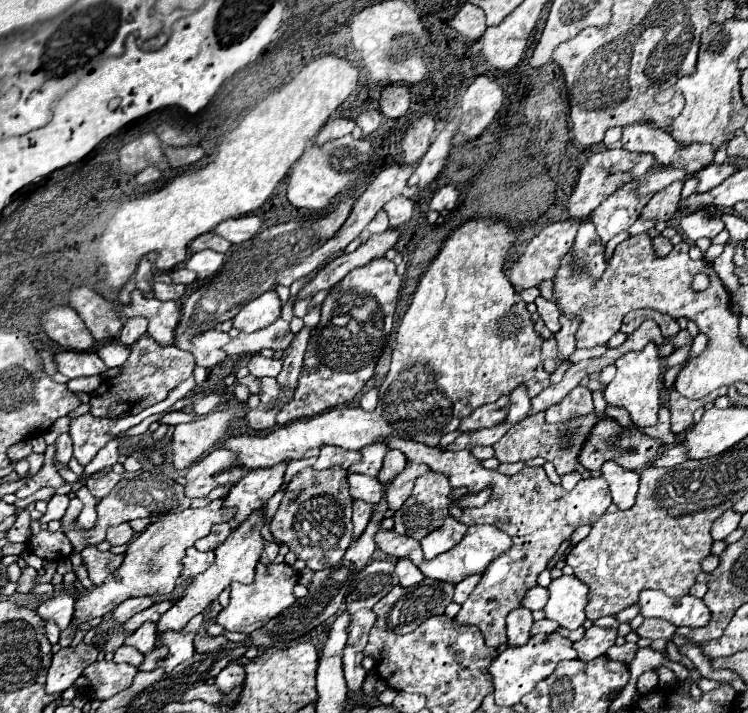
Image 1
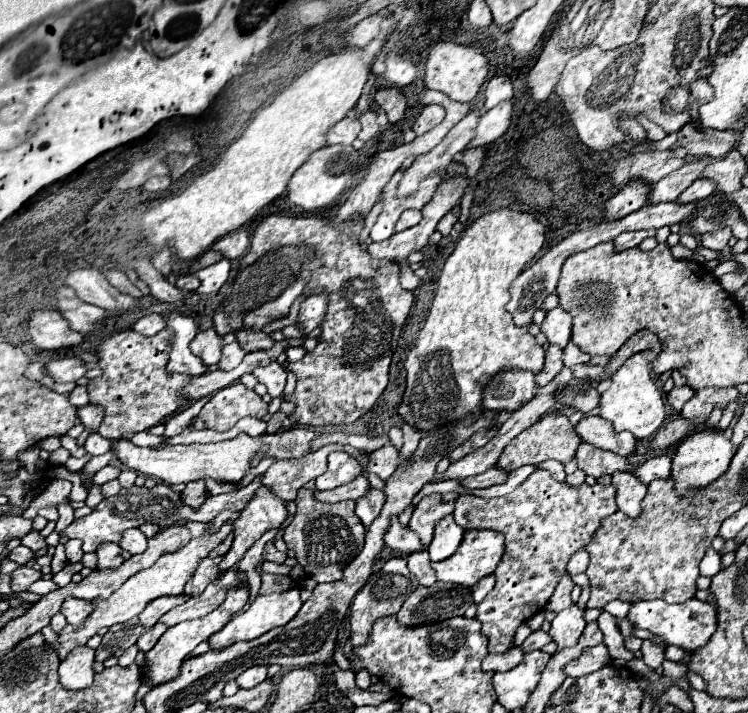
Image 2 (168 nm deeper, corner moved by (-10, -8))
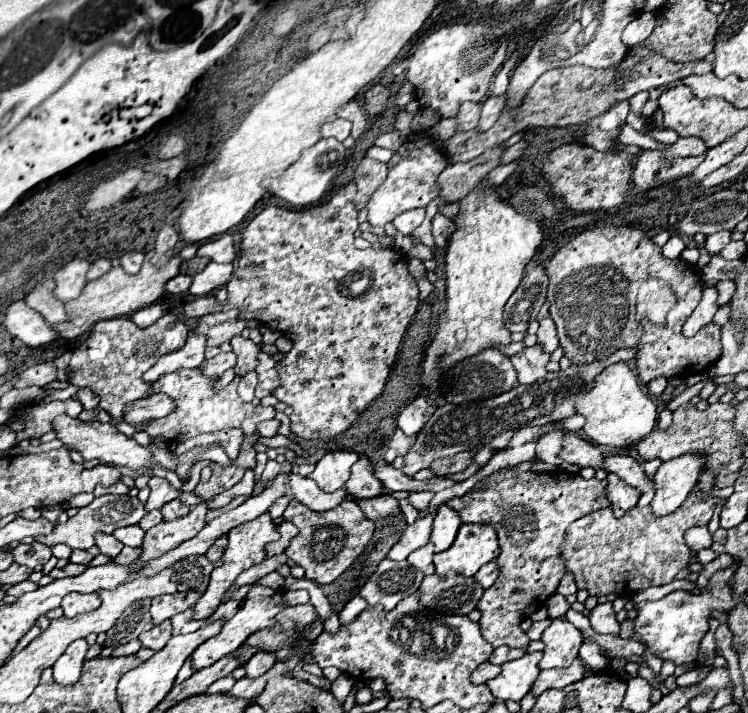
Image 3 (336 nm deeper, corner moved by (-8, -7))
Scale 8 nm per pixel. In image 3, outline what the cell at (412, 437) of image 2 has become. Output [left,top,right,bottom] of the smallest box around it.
[398,398,436,436]

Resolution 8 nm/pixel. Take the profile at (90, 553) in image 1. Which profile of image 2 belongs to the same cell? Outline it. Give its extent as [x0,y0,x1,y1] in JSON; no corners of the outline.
[98,543,124,569]

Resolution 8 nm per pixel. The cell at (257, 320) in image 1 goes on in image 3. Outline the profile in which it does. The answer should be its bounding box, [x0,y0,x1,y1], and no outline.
[230,336,262,376]

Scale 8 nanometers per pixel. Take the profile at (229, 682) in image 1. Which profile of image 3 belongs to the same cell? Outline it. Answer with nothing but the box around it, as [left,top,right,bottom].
[246,652,276,678]

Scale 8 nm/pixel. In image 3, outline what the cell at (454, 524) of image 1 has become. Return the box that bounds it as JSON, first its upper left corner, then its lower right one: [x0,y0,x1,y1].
[430,504,460,552]

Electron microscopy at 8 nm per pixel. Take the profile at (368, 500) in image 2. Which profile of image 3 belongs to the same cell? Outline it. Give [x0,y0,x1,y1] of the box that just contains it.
[344,456,382,498]

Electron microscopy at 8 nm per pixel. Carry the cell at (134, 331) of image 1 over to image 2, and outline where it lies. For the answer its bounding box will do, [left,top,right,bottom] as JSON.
[132,313,166,335]

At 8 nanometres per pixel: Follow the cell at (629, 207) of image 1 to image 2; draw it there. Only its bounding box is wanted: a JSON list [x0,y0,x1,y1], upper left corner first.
[648,159,706,203]

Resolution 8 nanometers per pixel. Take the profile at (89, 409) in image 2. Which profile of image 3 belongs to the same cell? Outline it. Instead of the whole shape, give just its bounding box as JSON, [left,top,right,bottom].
[76,388,98,410]

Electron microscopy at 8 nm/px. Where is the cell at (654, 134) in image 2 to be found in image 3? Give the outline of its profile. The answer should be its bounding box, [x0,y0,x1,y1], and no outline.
[629,91,649,117]

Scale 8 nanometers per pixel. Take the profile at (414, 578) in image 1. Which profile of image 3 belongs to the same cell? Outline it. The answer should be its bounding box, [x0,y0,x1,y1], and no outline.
[406,542,434,576]

